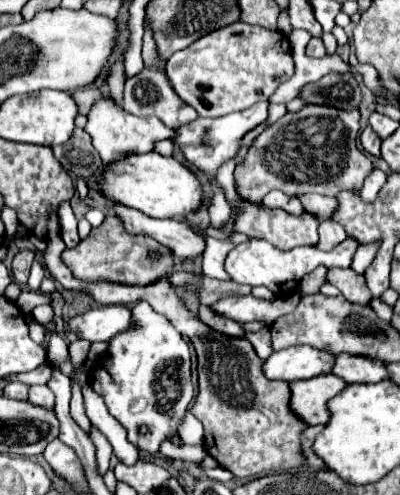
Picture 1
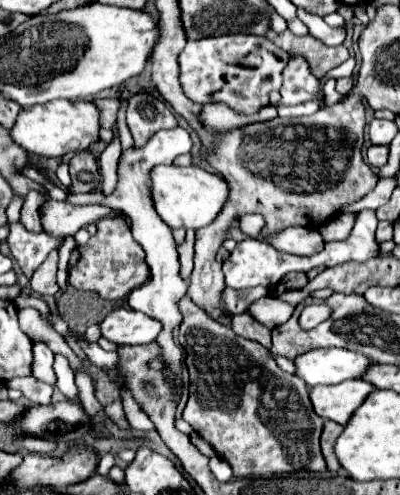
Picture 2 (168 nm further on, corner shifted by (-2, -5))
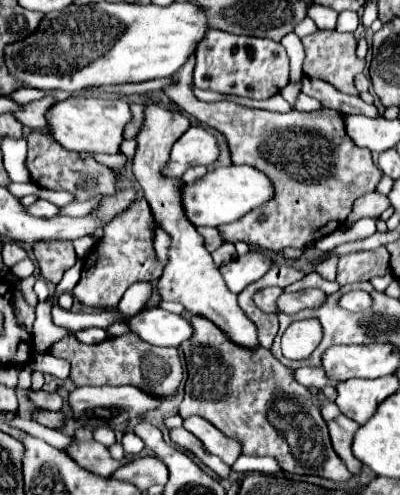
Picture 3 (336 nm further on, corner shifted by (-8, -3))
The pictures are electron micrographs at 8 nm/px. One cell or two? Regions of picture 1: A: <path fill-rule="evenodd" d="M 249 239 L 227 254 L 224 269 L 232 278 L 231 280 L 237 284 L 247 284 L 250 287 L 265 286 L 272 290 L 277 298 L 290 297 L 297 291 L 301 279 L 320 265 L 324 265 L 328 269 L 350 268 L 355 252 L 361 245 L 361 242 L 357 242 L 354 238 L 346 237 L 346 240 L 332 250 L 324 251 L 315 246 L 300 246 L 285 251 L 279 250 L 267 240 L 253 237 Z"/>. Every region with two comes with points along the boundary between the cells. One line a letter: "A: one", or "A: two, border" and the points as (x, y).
A: one

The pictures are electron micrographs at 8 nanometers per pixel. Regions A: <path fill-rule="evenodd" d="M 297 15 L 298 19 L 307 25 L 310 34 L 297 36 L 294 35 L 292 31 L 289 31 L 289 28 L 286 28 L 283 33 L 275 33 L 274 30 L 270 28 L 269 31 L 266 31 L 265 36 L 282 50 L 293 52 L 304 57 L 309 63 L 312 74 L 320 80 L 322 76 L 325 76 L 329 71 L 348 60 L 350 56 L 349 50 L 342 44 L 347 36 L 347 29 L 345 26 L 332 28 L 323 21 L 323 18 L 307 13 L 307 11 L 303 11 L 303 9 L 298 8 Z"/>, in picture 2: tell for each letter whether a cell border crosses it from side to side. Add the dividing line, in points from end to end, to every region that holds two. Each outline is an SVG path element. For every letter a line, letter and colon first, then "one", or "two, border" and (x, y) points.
A: two, border (310, 34), (328, 45), (341, 44)

